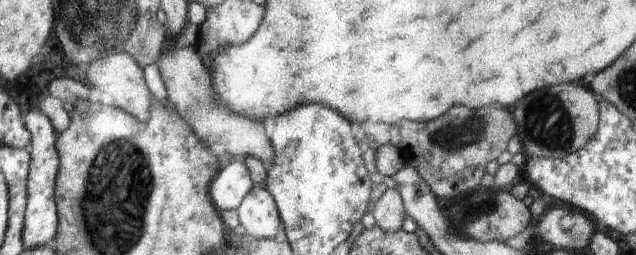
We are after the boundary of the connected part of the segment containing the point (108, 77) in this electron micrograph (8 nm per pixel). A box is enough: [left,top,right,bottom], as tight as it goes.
[87,52,153,123]

